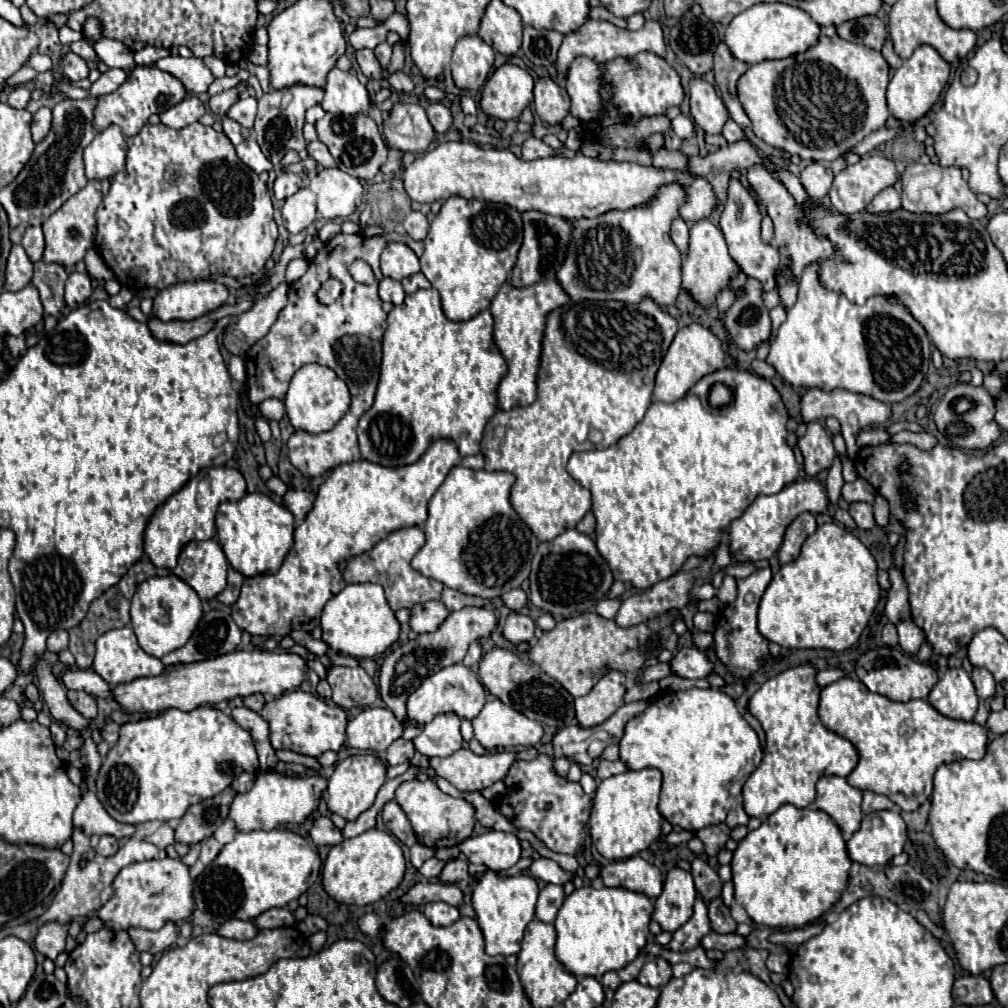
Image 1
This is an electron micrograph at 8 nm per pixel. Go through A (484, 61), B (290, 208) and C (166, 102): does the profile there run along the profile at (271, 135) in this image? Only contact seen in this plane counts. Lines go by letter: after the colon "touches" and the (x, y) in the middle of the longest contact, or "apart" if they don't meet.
A: apart
B: apart
C: apart

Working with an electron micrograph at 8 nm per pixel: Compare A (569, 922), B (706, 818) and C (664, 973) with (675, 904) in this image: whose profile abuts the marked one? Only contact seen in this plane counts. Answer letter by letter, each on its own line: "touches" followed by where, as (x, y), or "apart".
A: touches (653, 909)
B: apart
C: apart

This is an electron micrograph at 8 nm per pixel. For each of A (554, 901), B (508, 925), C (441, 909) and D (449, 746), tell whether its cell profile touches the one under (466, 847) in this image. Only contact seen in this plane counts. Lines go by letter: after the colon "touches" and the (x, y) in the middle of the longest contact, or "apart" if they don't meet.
A: apart
B: touches (492, 870)
C: apart
D: apart

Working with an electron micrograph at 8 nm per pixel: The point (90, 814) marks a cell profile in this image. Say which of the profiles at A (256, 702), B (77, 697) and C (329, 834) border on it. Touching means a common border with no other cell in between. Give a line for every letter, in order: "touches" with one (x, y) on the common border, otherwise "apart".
A: apart
B: apart
C: apart

